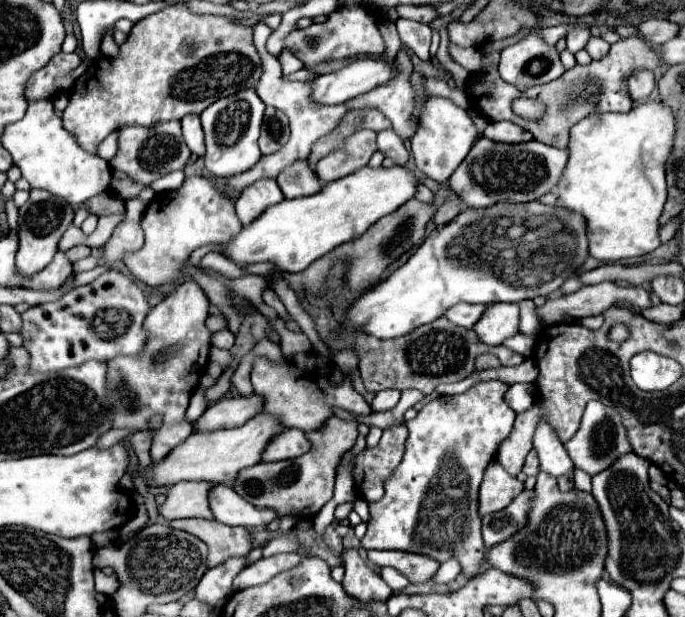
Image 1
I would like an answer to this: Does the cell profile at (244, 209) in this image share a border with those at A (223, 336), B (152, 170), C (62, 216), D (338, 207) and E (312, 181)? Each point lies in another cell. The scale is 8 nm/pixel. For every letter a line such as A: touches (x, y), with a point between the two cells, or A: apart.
A: apart
B: apart
C: apart
D: touches (263, 212)
E: touches (280, 189)

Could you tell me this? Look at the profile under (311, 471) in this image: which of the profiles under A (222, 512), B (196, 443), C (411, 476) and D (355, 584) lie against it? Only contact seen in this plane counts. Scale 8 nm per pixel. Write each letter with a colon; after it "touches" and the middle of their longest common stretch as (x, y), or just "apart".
A: touches (251, 502)
B: touches (244, 468)
C: apart
D: apart

